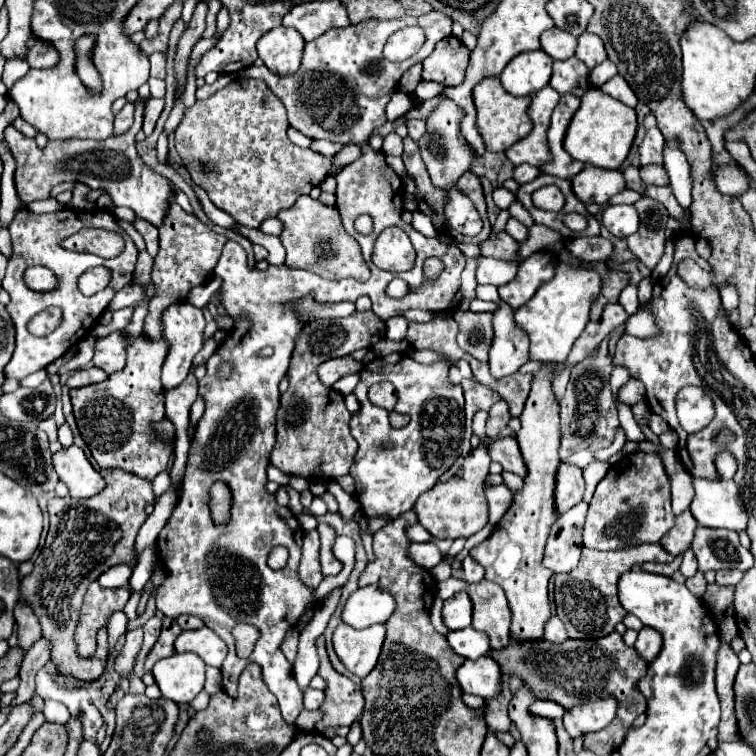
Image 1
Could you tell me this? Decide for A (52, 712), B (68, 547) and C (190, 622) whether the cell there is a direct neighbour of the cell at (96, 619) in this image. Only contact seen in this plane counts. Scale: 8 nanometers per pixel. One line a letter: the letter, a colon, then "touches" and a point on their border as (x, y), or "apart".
A: apart
B: touches (76, 628)
C: apart

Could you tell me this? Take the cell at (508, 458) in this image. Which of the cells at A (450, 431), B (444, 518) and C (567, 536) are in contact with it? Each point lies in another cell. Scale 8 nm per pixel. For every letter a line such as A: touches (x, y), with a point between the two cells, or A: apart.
A: apart
B: touches (488, 454)
C: apart

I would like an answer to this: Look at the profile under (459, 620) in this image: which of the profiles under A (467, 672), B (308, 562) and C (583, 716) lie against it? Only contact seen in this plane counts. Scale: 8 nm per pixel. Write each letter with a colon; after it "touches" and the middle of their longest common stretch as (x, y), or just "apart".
A: apart
B: apart
C: apart

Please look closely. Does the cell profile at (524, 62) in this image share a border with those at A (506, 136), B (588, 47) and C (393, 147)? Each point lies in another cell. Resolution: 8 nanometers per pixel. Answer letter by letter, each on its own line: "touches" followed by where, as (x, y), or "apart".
A: touches (508, 92)
B: apart
C: apart

